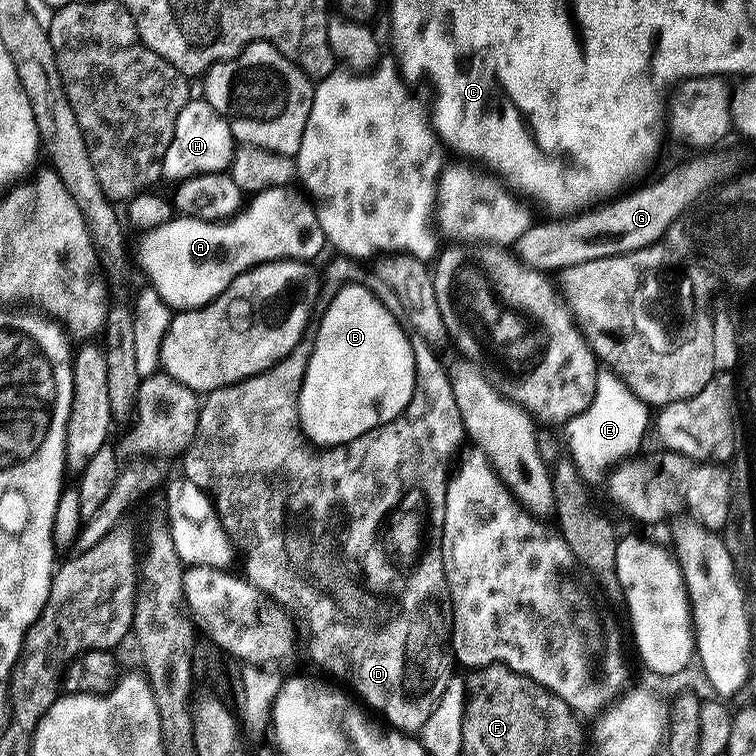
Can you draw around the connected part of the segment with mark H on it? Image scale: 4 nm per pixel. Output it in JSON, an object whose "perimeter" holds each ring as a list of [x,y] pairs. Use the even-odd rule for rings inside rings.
{"perimeter":[[[189,99],[182,114],[178,114],[174,138],[170,142],[170,150],[166,150],[163,179],[181,182],[192,176],[223,173],[231,165],[233,151],[234,141],[228,120],[215,112],[207,100]]]}

